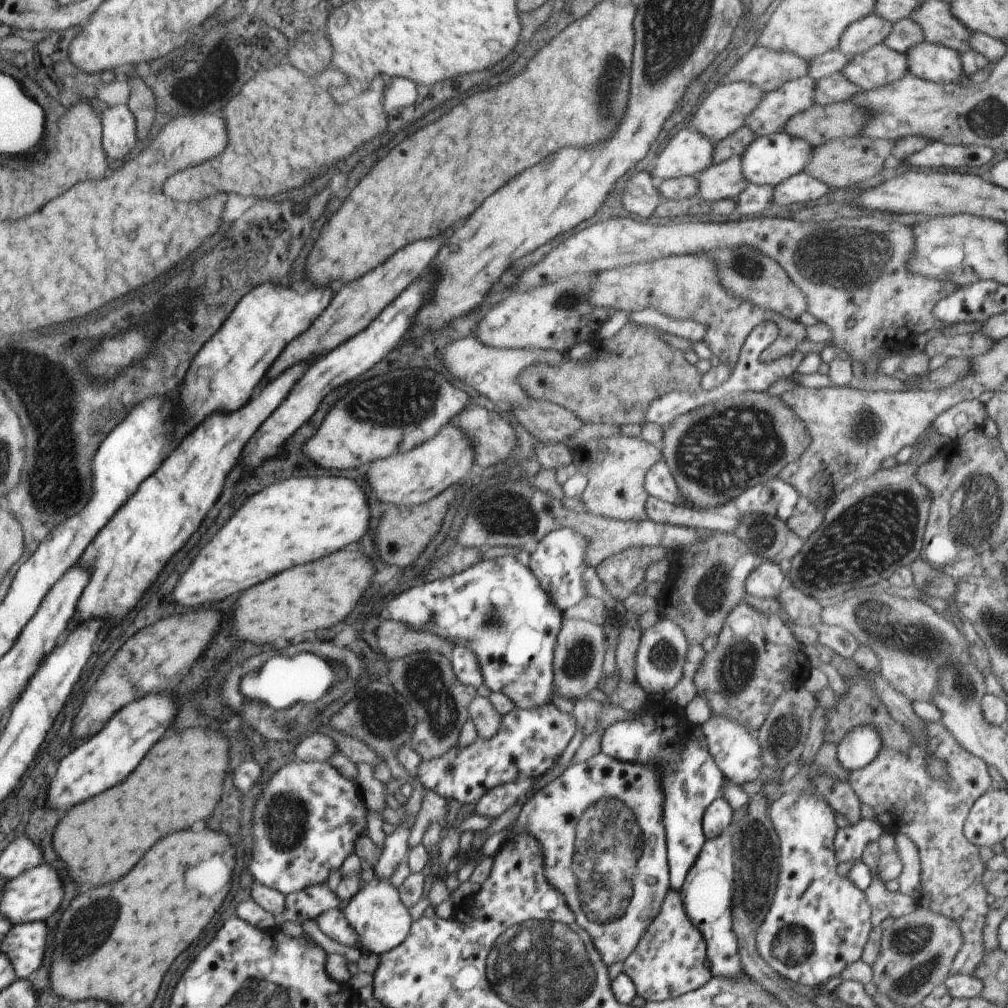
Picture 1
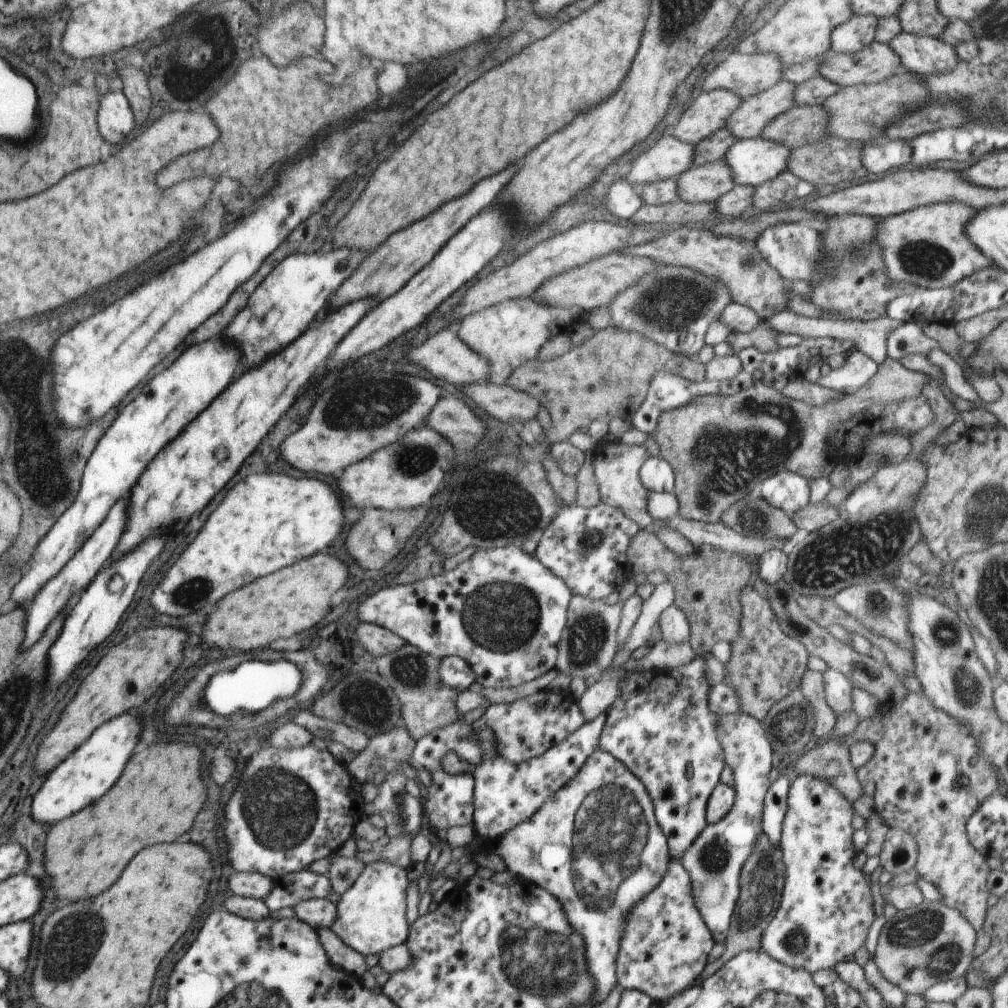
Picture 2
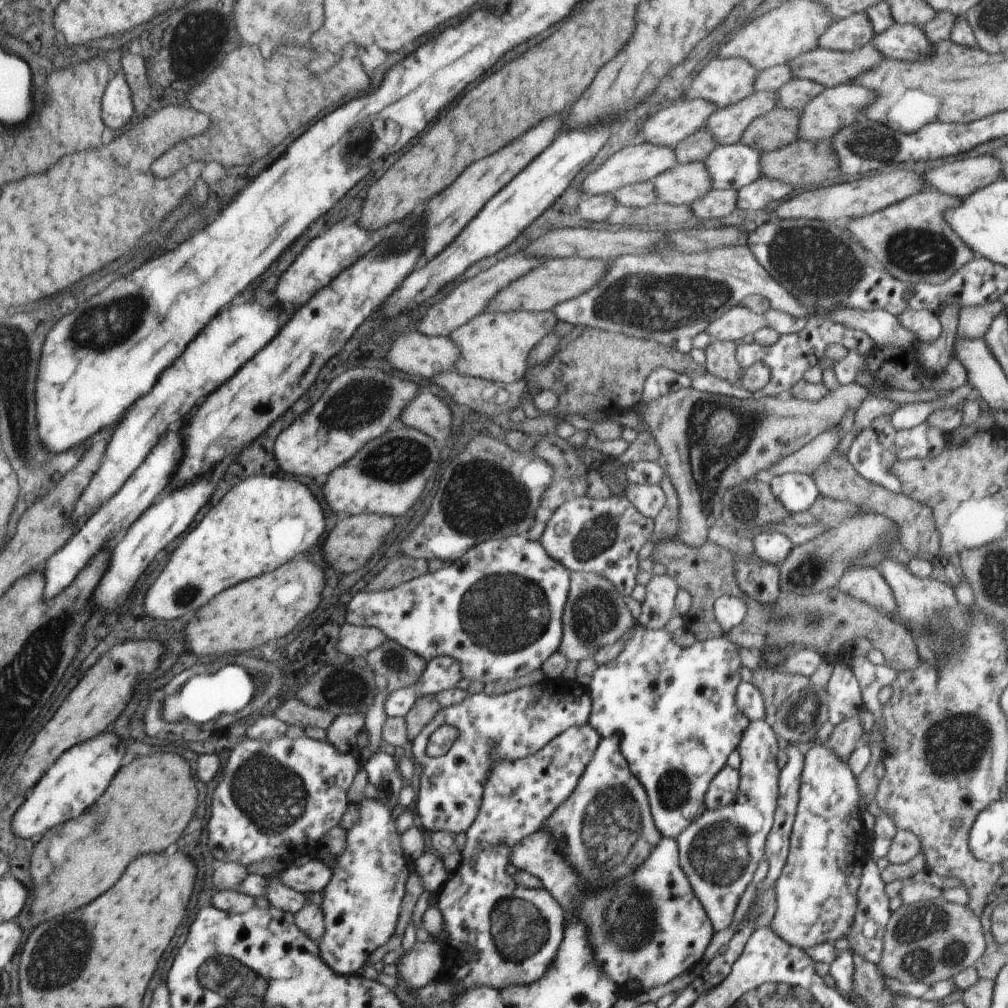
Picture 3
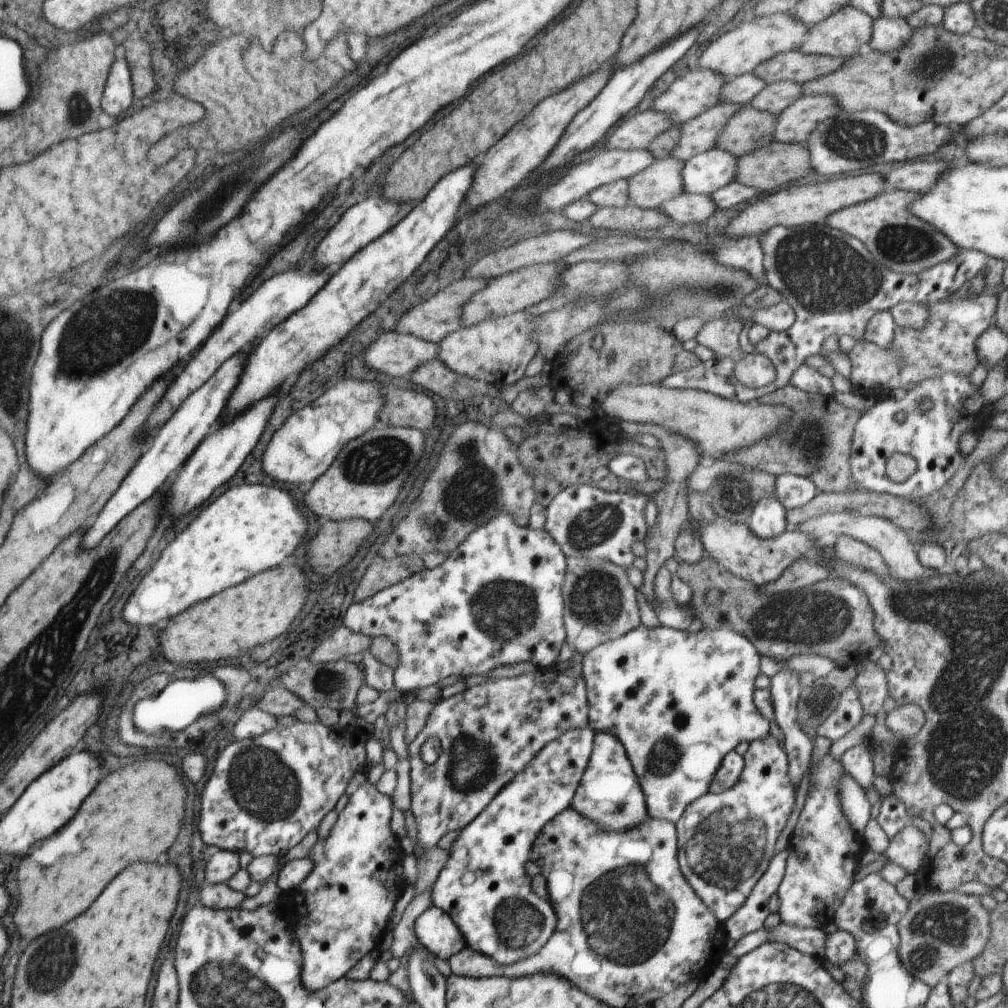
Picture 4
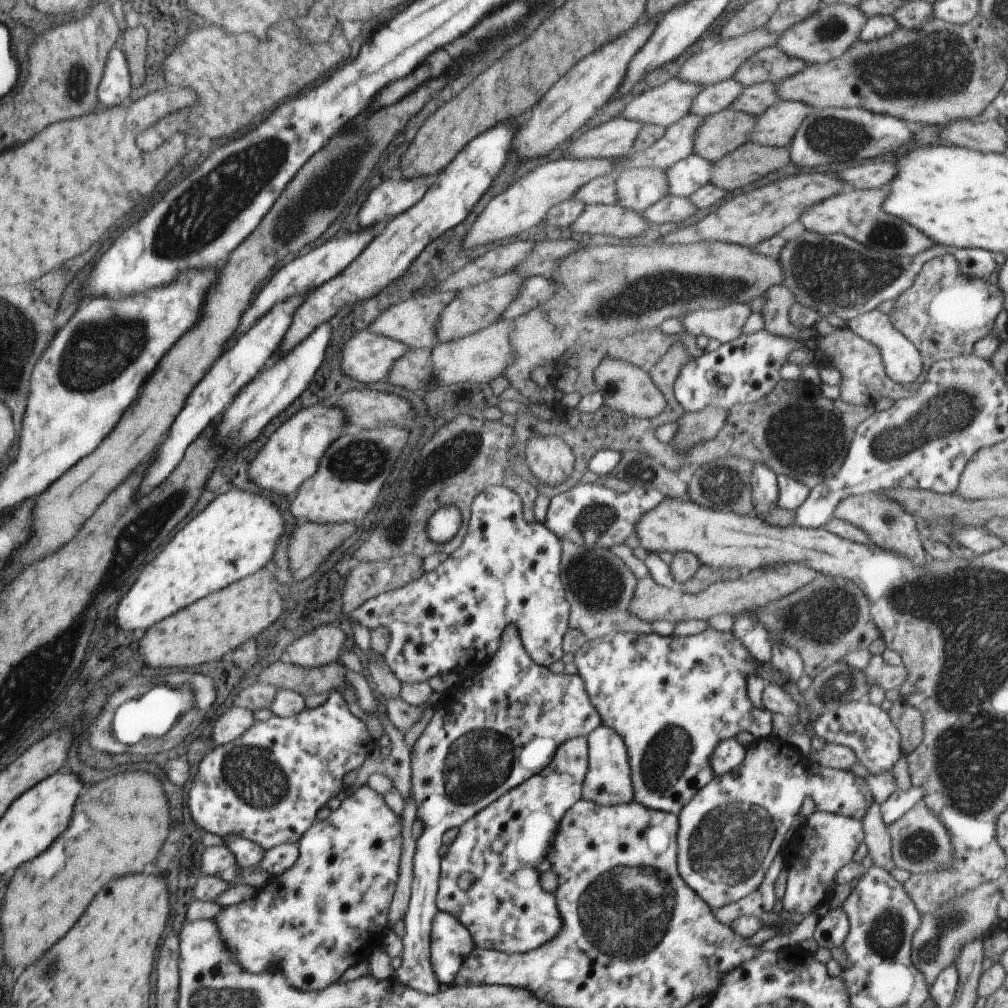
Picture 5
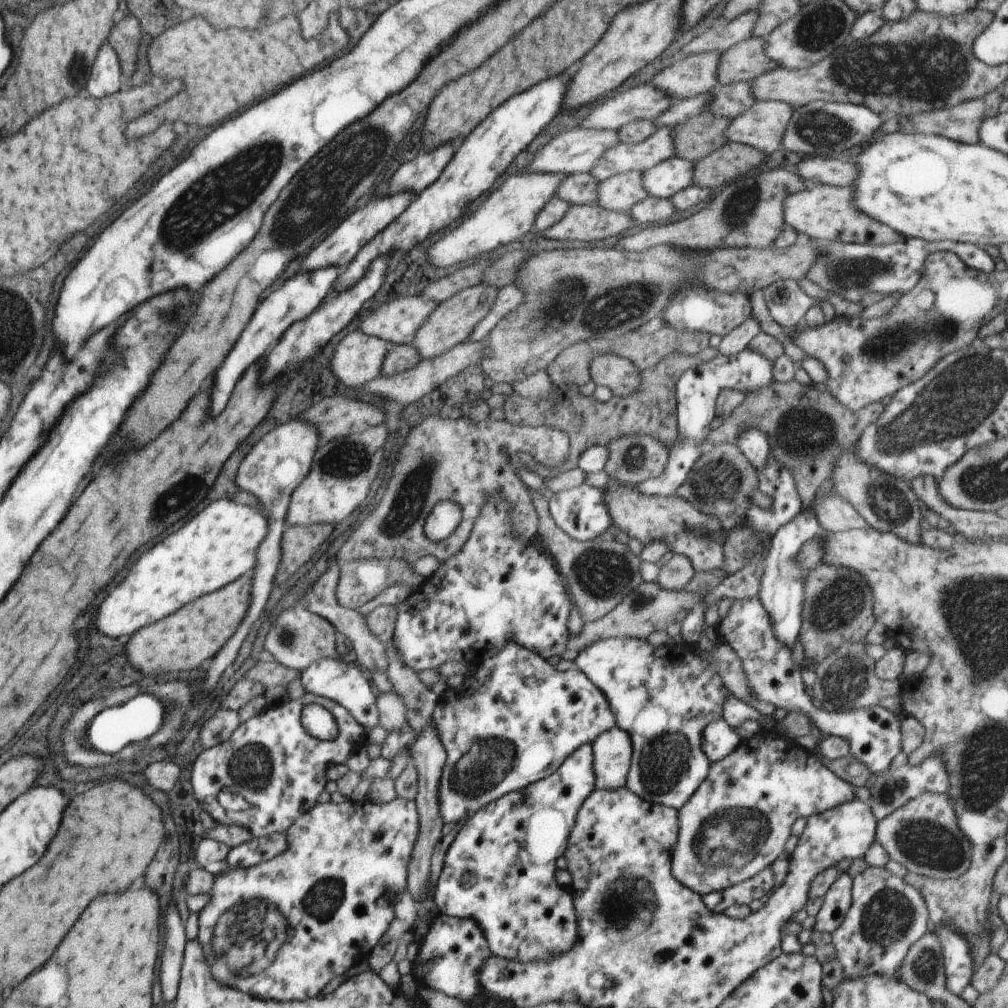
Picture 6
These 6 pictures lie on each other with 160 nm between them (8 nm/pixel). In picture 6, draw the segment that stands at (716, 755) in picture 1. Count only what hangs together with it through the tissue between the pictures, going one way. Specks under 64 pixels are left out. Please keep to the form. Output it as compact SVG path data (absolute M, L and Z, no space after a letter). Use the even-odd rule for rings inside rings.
M769 729L754 734L726 758L712 762L708 777L679 812L679 836L672 854L672 876L700 896L726 890L770 867L784 854L792 825L800 817L832 810L854 800L854 788L823 766L814 752Z

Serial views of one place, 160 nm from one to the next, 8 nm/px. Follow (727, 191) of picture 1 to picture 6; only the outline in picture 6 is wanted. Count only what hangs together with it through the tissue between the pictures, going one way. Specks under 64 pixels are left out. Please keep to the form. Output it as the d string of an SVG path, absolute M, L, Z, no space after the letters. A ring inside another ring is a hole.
M626 171L621 174L616 174L616 176L612 176L607 180L599 181L598 206L602 206L602 208L606 210L629 213L630 208L632 208L634 204L642 202L644 198L648 197L646 190L644 190L644 184L642 184L642 174L641 171Z

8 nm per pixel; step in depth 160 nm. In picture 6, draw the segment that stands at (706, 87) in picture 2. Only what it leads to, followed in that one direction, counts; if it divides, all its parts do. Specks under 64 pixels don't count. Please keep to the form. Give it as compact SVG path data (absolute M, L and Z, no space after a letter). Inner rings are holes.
M650 83L620 92L601 104L592 106L589 115L580 122L582 130L614 130L634 120L656 120L675 101Z

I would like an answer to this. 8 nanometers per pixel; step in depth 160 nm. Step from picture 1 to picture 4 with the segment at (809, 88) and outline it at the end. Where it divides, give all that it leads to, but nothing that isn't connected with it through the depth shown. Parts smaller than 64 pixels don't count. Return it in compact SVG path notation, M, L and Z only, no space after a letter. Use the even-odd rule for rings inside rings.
M720 104L698 114L682 125L680 140L670 150L670 158L687 161L695 154L710 150L716 144L720 132L724 130L726 122L742 108L741 104Z

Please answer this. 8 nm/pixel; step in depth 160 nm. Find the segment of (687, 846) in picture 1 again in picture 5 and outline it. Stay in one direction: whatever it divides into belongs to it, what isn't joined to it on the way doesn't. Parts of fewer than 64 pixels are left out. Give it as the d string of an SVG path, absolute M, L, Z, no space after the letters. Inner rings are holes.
M708 628L696 635L678 637L659 636L655 633L617 633L604 636L592 641L587 641L574 655L574 664L578 669L578 675L584 680L586 693L590 703L598 712L601 725L612 728L624 740L629 755L629 766L631 769L631 780L635 793L634 801L645 808L665 811L678 816L682 808L698 793L705 788L714 778L715 773L711 768L711 757L715 754L716 748L734 734L749 733L756 740L771 736L773 726L773 713L767 709L756 708L747 696L748 678L757 675L759 663L750 652L740 643L733 632L721 632Z

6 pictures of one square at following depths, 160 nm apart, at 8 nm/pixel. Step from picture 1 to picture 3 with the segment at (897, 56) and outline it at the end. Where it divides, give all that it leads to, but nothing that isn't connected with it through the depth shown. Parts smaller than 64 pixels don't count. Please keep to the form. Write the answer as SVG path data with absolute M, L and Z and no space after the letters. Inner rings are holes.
M870 41L860 49L855 51L833 51L820 46L813 51L801 54L788 65L793 70L794 78L810 79L824 88L843 85L844 83L854 84L854 81L861 75L877 67L886 57L876 48L876 45Z

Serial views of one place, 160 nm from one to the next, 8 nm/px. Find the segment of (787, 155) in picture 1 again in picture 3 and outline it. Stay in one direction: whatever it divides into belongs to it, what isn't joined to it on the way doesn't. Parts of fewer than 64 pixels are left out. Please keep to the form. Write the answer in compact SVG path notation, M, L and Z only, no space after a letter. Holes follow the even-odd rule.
M738 142L716 147L704 157L703 163L710 173L714 189L739 191L763 176L761 156L759 150Z

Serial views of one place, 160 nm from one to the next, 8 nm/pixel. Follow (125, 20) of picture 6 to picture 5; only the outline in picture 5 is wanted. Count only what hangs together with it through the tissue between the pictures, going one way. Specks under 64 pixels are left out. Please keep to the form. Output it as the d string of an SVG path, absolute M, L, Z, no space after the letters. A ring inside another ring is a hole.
M139 25L135 28L127 28L122 35L122 46L127 54L129 66L131 67L132 82L136 88L140 88L147 79L146 57L147 57L147 30Z

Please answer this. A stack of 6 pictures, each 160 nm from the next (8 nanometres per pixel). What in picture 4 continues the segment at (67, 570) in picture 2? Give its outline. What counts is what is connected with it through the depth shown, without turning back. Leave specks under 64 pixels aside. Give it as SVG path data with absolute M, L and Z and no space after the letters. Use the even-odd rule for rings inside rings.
M240 354L240 358L232 358L232 362L228 362L228 366L224 366L224 370L220 370L220 374L216 374L216 378L208 382L208 386L200 386L200 390L196 390L196 394L192 394L192 398L184 402L184 410L180 410L180 416L172 418L172 422L168 422L168 426L164 426L164 430L160 430L160 434L152 438L150 444L152 448L140 456L140 462L136 462L136 470L132 470L132 474L124 478L124 486L120 486L120 490L112 494L112 502L107 502L103 506L104 514L100 514L100 518L96 518L96 522L86 530L82 538L84 550L98 546L98 540L102 540L114 528L114 524L118 524L126 514L130 514L142 502L152 498L166 484L170 474L178 472L184 466L184 462L194 454L198 444L206 438L210 428L218 424L226 400L242 374L242 366L244 366L244 354Z

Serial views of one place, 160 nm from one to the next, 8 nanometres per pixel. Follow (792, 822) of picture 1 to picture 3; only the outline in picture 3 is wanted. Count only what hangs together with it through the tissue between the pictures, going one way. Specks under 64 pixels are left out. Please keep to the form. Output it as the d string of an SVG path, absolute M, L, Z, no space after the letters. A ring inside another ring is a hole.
M818 741L812 743L804 755L799 801L789 838L789 853L782 874L775 882L777 909L770 927L784 942L806 952L823 943L834 944L836 940L846 938L849 933L857 915L857 892L863 866L872 858L870 845L873 838L868 834L871 830L869 820L859 806L857 780L850 767Z

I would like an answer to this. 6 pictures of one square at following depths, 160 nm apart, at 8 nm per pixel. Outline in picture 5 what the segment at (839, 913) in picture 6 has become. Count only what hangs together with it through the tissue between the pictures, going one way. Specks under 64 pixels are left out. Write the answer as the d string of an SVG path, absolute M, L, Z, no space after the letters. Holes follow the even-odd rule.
M842 906L829 910L824 916L818 918L813 935L820 947L826 949L842 947L850 931L850 924Z

